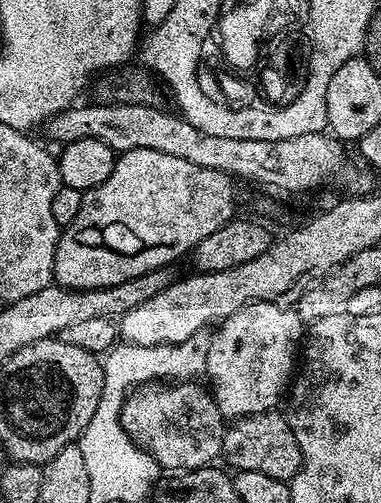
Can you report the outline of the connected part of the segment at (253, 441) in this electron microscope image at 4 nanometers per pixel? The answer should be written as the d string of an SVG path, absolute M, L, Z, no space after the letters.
M279 409L267 410L254 416L235 419L225 429L223 461L232 465L233 471L249 470L263 472L265 476L274 476L274 480L291 483L293 476L300 470L302 452L287 417Z

